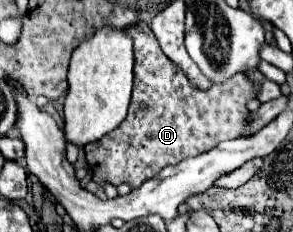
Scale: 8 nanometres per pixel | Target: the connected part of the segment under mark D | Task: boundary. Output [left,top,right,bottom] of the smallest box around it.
[85,23,255,189]

